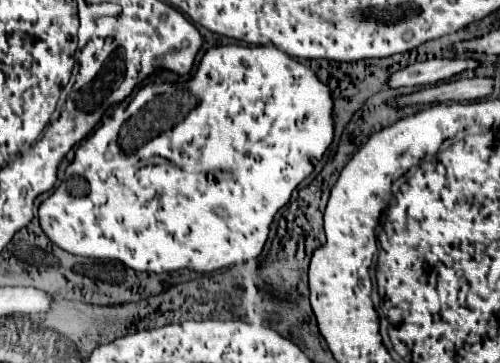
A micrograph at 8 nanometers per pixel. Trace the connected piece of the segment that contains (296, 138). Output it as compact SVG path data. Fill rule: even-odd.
M273 45L213 47L203 55L201 65L191 79L183 83L151 83L147 87L141 87L135 95L131 95L127 109L117 109L99 129L93 131L93 135L85 139L85 143L81 143L81 147L75 151L75 159L71 167L67 167L65 171L65 177L59 179L57 191L53 191L39 207L41 227L55 245L59 245L61 249L73 255L117 259L135 271L165 273L165 271L179 271L185 267L199 273L209 273L215 269L223 269L235 263L255 259L263 251L275 213L289 203L293 189L313 171L313 163L319 161L327 151L327 147L331 145L333 141L331 111L333 111L333 99L329 95L329 87L325 87L309 67L293 61L277 47ZM121 129L127 129L127 143L135 143L131 145L133 149L129 151L121 151L121 145L123 149L127 149L125 131Z

